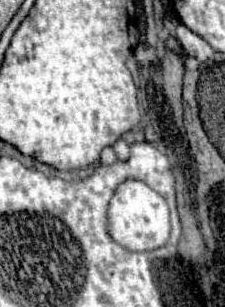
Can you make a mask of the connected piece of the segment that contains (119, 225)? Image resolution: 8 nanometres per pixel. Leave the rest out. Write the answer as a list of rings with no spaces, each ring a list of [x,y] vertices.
[[[128,179],[118,186],[108,203],[108,235],[130,251],[152,251],[162,247],[170,235],[170,215],[166,201],[140,179]]]

